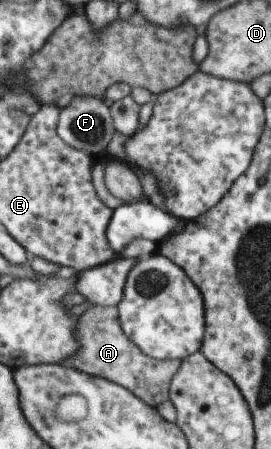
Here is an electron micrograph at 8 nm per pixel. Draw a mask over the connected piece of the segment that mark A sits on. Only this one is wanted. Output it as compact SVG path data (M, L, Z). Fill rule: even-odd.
M116 306L89 307L77 319L78 351L63 361L61 365L105 377L105 379L129 389L129 393L133 393L135 397L154 408L167 399L172 377L180 367L179 360L158 360L143 355L121 329Z

